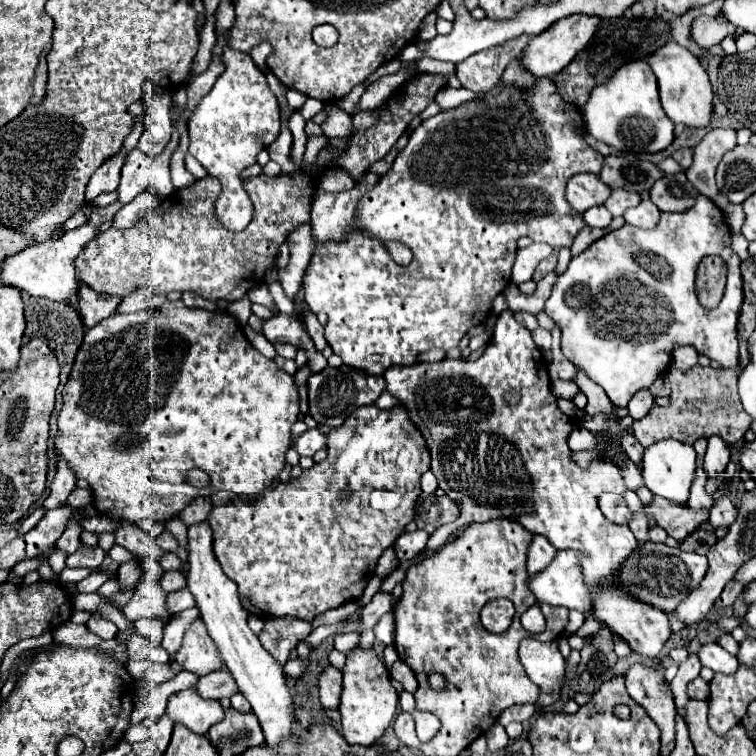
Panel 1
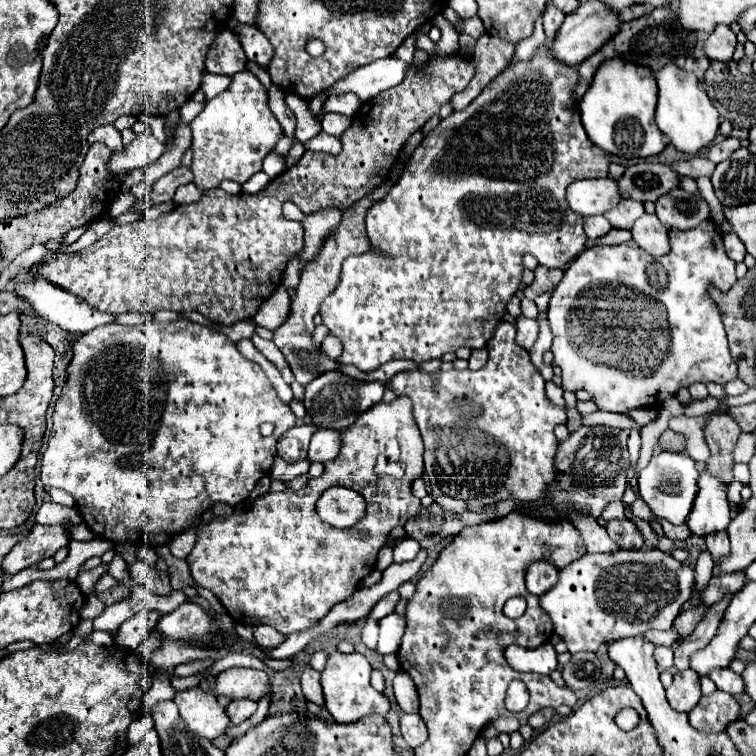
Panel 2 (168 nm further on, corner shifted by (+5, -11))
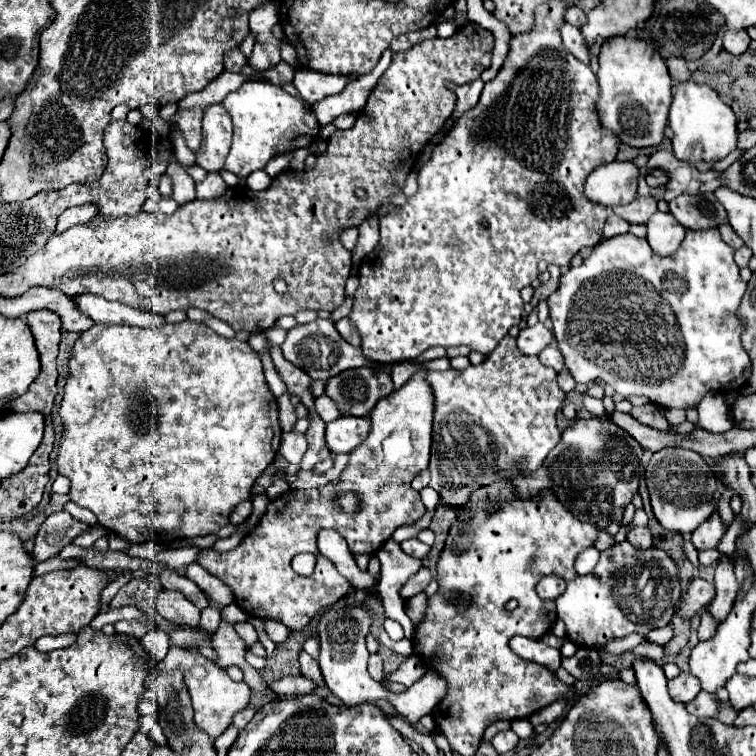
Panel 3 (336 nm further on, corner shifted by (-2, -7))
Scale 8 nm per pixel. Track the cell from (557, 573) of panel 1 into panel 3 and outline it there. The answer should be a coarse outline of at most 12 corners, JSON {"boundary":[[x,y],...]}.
{"boundary":[[627,540],[555,600],[567,638],[599,646],[671,622],[675,562]]}

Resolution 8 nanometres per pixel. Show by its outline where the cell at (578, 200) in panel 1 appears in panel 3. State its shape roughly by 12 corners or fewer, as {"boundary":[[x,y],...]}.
{"boundary":[[615,160],[589,174],[585,194],[603,206],[637,196],[639,168]]}

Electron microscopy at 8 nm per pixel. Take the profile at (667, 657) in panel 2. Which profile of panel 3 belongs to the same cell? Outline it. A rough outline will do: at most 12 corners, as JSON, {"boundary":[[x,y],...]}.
{"boundary":[[651,642],[635,646],[631,652],[659,662],[665,656],[663,646]]}

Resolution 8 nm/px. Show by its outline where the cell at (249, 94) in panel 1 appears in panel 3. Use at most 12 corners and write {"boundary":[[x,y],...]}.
{"boundary":[[247,82],[225,170],[249,176],[319,138],[311,106],[271,82]]}

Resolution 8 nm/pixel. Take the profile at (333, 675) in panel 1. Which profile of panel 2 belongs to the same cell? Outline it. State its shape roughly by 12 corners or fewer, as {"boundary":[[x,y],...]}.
{"boundary":[[306,666],[300,682],[306,700],[324,708],[320,672]]}

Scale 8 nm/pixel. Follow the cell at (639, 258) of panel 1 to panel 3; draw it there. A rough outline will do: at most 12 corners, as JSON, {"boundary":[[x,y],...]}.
{"boundary":[[717,228],[601,240],[549,296],[575,382],[697,406],[751,376]]}

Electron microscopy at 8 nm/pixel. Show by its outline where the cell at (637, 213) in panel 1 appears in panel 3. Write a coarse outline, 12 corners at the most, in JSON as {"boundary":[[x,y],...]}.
{"boundary":[[655,212],[647,222],[647,240],[669,256],[679,248],[685,228],[671,212]]}

